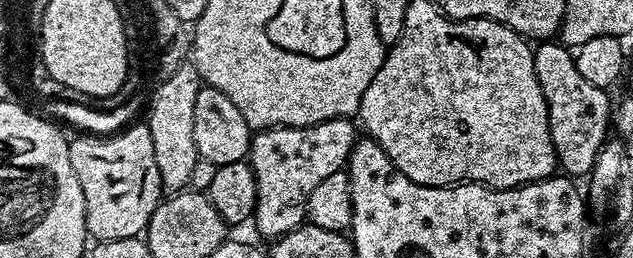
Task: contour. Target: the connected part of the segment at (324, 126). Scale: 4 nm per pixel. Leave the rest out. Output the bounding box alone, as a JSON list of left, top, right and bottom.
[247,118,358,241]

